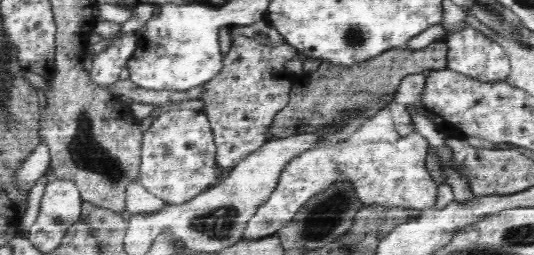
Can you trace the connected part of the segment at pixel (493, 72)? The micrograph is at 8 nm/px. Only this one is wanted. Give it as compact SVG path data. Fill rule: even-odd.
M471 26L462 31L447 33L444 41L448 44L446 68L449 70L481 82L504 82L507 75L511 73L511 60L502 46Z

